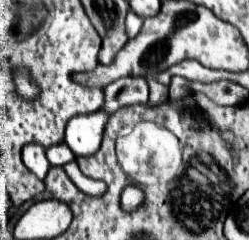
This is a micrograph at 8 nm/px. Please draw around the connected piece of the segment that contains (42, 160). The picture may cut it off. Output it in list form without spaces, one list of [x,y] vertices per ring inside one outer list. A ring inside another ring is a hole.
[[[26,145],[24,151],[22,151],[22,159],[24,159],[24,165],[40,179],[46,177],[48,169],[50,169],[50,161],[46,159],[46,153],[40,145]]]

